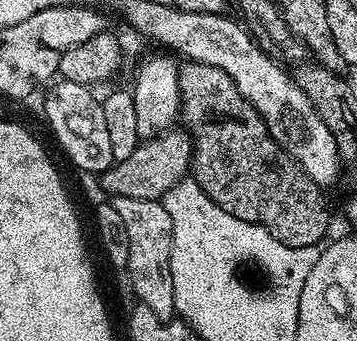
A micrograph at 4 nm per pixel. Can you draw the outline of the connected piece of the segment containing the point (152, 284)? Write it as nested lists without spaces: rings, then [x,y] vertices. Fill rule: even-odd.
[[[112,197],[114,211],[122,215],[126,236],[130,238],[130,259],[126,276],[136,292],[136,301],[150,307],[154,315],[165,319],[176,313],[174,307],[174,279],[170,279],[170,247],[172,246],[172,224],[166,207],[160,201],[150,199],[126,199]]]

